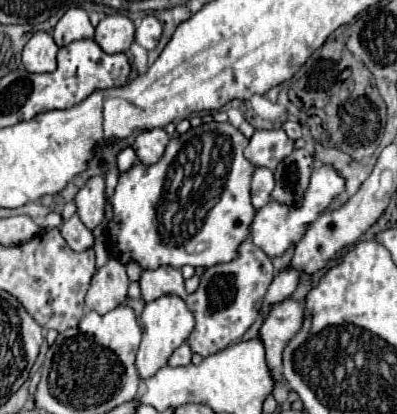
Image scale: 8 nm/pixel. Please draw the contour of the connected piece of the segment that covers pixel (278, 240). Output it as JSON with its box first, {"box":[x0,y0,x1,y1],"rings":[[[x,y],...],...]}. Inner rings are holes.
{"box":[251,165,345,257],"rings":[[[317,165],[311,171],[309,187],[307,187],[307,193],[303,195],[301,203],[291,203],[287,207],[283,203],[271,201],[263,209],[257,211],[257,215],[251,223],[253,243],[257,247],[261,247],[269,257],[281,257],[291,245],[295,245],[305,235],[305,231],[311,227],[311,223],[329,209],[329,205],[335,201],[337,195],[341,195],[341,191],[345,191],[345,179],[341,179],[339,171],[331,165]]]}

